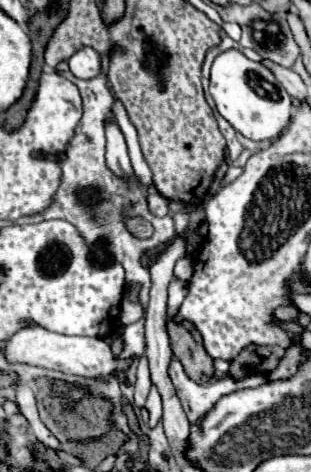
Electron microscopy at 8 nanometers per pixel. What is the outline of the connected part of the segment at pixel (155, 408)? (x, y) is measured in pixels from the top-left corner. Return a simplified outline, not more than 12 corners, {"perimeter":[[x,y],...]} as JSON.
{"perimeter":[[154,385],[150,389],[146,409],[150,411],[148,425],[162,417],[162,401]]}

